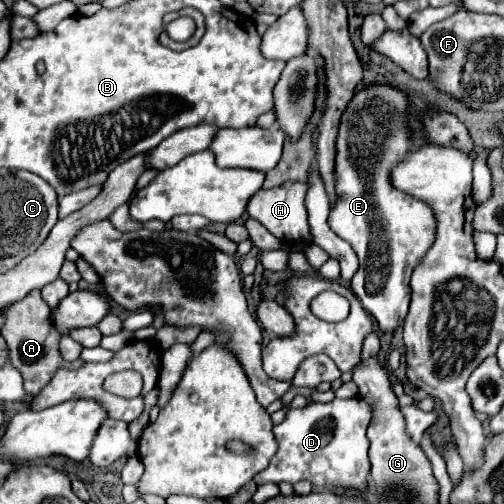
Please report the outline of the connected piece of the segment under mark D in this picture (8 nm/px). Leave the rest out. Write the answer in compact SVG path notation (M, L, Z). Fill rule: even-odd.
M334 398L328 404L310 402L304 408L290 410L286 420L274 426L278 452L270 466L254 476L256 484L310 480L314 486L352 486L366 488L370 474L366 428L372 418L370 406L360 398Z

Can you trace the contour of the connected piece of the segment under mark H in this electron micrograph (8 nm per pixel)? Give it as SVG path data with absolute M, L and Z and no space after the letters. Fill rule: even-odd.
M284 182L282 186L270 188L270 190L260 190L256 192L256 196L252 196L252 202L248 202L248 214L258 220L262 226L266 226L270 230L270 234L274 234L276 238L284 238L288 242L296 242L298 240L310 240L310 232L308 232L308 220L306 220L306 206L304 206L304 196L306 196L306 184L298 184L298 182Z

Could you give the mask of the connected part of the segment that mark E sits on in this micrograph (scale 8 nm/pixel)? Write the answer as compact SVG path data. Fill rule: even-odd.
M368 84L348 102L336 138L336 202L328 224L358 254L360 268L352 278L352 290L384 332L404 322L412 294L410 276L436 240L436 216L430 204L396 190L390 182L392 168L414 146L408 110L410 98L400 88Z

